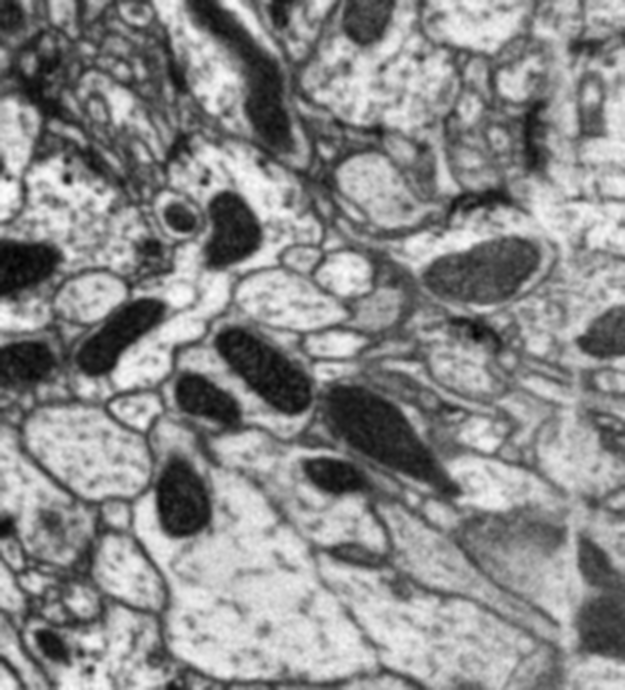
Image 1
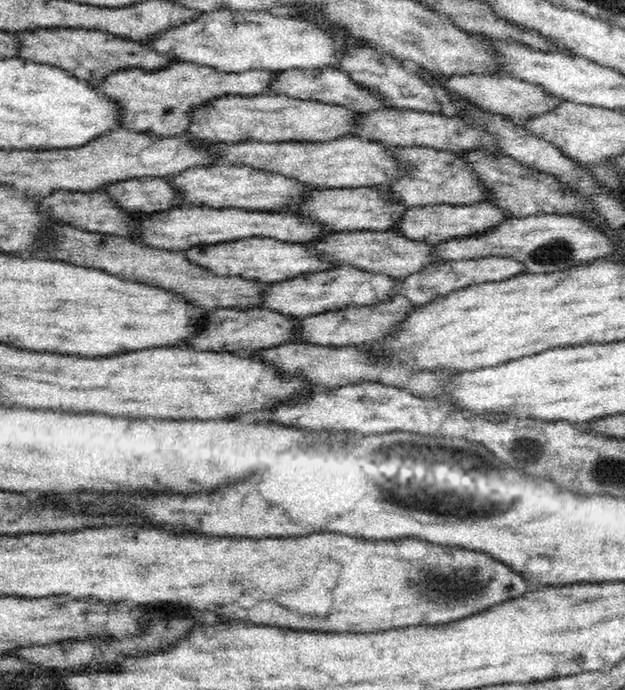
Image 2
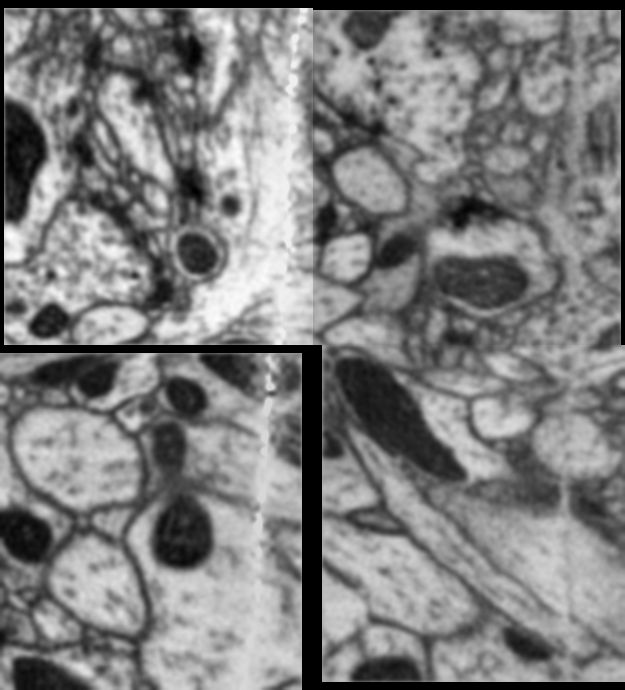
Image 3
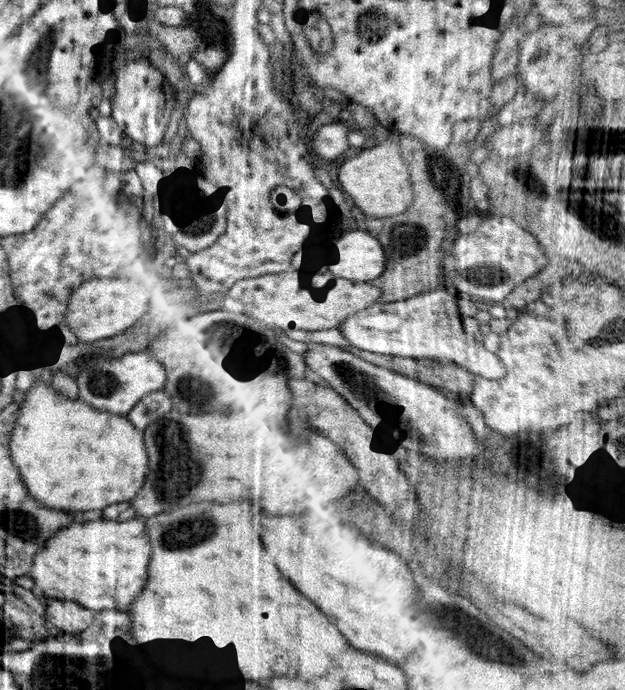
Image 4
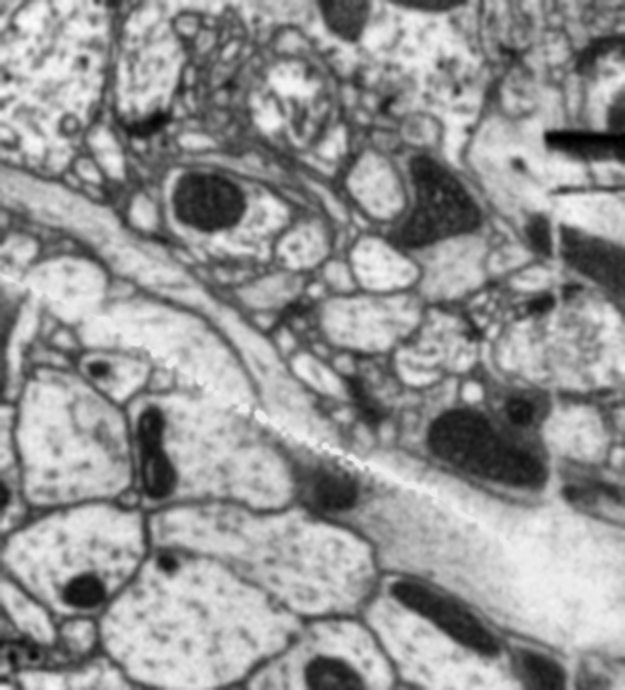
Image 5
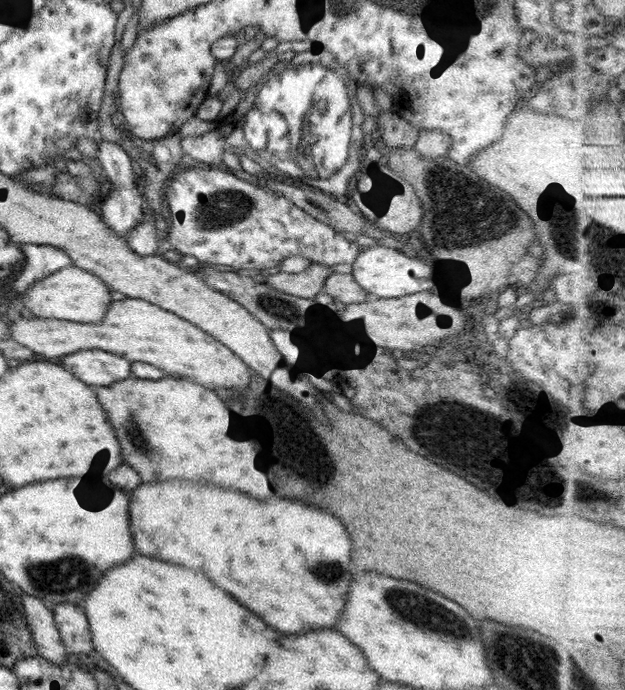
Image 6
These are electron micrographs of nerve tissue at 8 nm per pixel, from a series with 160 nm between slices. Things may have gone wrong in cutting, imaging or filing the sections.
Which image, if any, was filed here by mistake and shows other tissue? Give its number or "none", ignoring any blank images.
2

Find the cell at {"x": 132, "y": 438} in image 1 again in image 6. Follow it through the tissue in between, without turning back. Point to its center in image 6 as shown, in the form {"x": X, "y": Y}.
{"x": 43, "y": 421}

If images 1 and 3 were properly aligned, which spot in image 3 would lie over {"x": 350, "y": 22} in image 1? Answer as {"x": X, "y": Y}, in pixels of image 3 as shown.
{"x": 343, "y": 15}

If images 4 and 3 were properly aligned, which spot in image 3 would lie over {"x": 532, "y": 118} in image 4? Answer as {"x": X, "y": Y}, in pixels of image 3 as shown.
{"x": 544, "y": 134}

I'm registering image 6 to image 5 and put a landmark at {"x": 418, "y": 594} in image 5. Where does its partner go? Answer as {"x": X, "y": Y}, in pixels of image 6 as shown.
{"x": 418, "y": 600}

